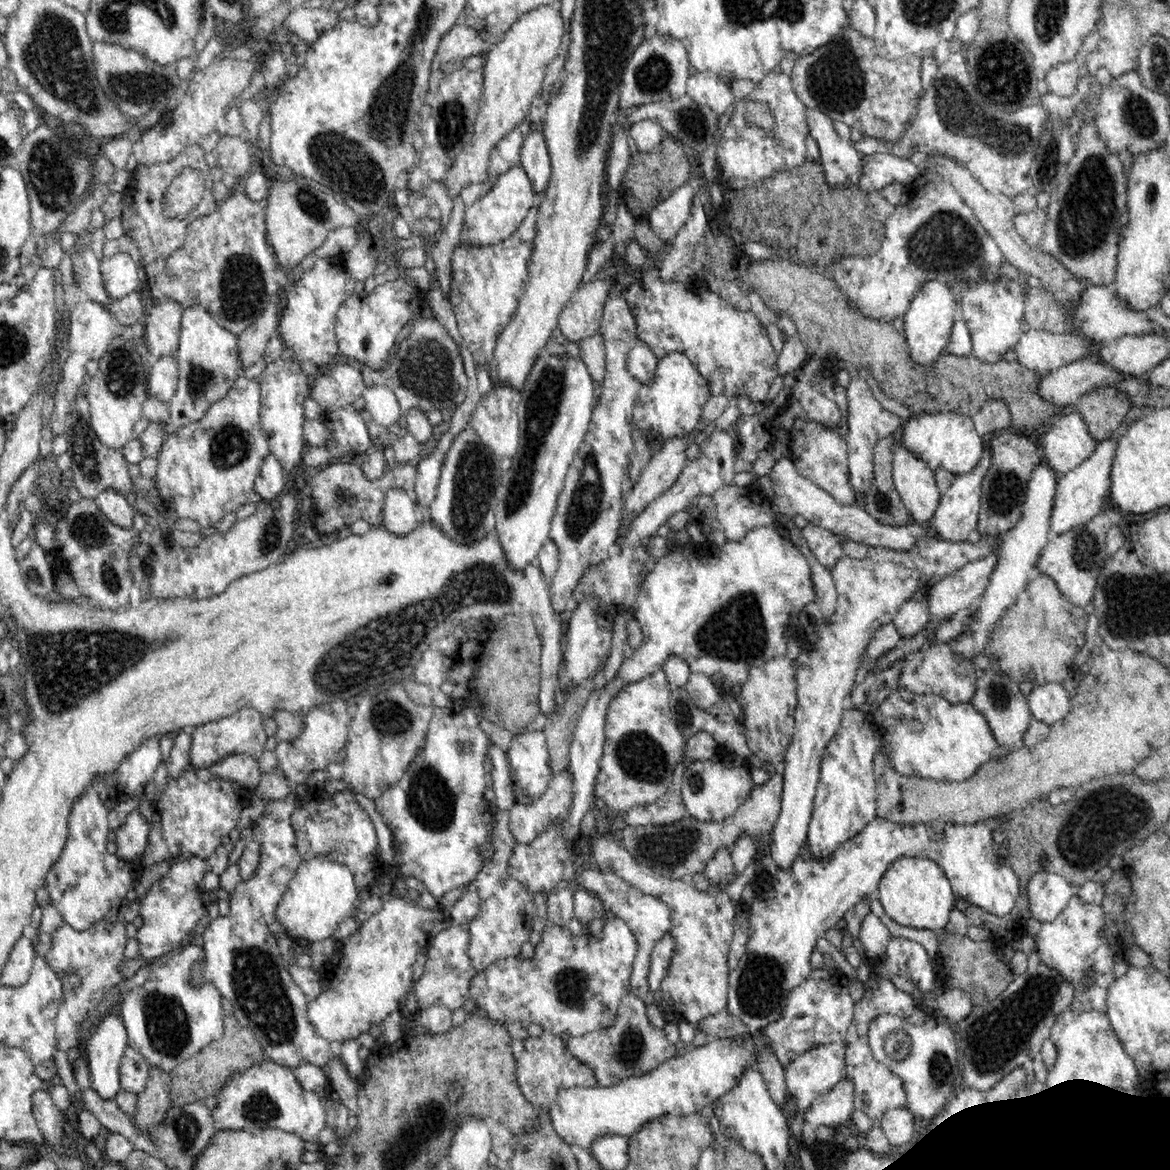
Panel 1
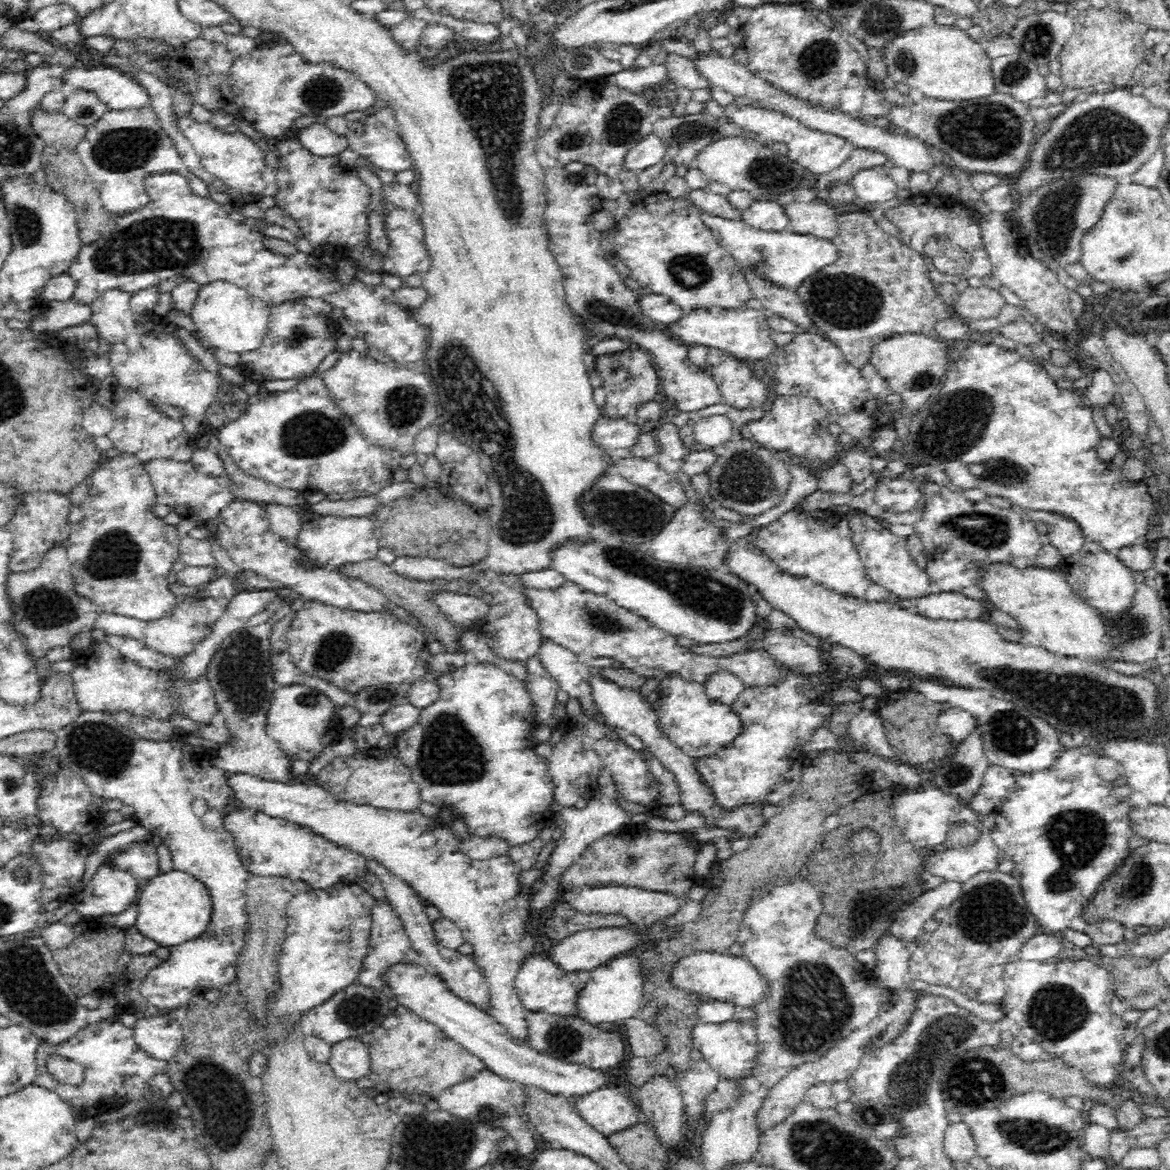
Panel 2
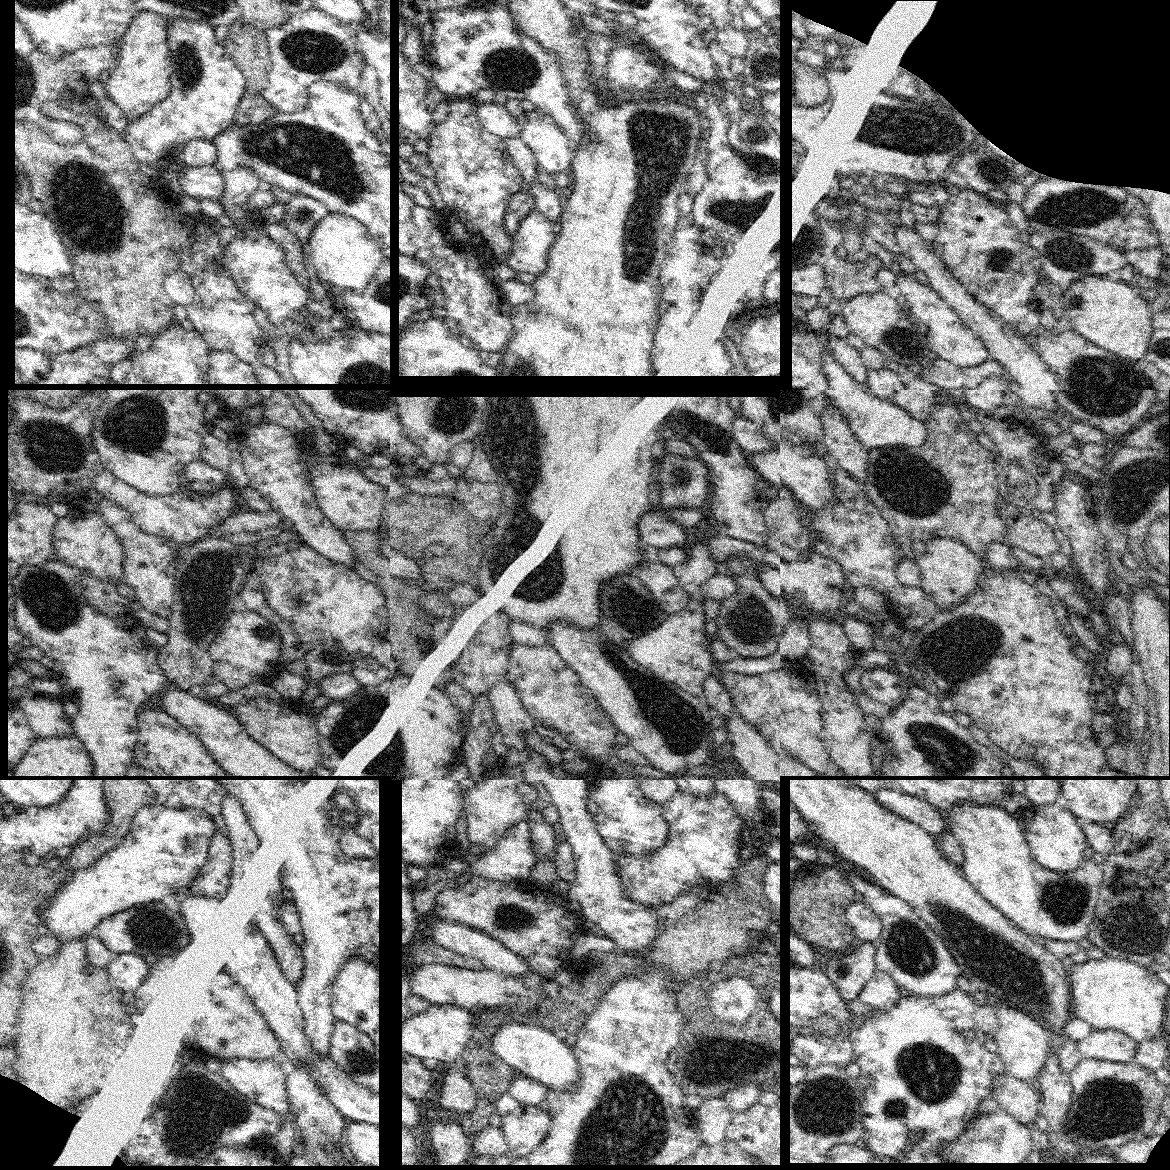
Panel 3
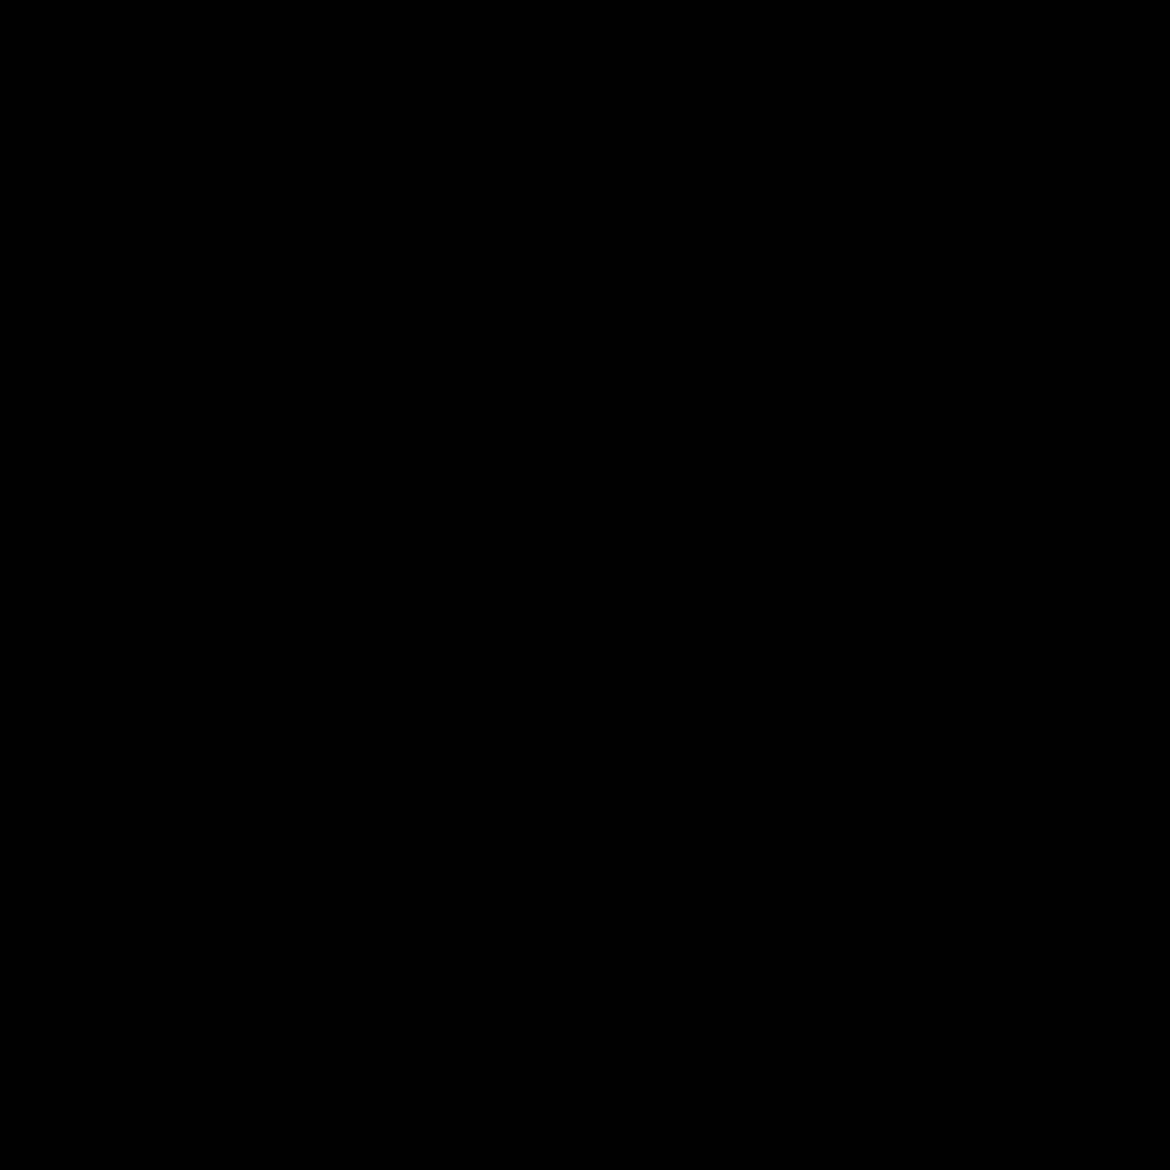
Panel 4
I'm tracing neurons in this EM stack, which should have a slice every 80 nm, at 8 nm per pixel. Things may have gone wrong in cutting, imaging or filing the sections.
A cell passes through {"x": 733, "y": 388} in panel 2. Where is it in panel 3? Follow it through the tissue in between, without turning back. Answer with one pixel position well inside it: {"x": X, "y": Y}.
{"x": 784, "y": 527}

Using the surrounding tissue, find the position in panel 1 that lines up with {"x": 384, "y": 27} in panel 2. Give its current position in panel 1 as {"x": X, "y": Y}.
{"x": 16, "y": 776}

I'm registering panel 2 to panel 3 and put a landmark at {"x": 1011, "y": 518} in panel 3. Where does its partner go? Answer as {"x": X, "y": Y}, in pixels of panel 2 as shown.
{"x": 954, "y": 291}

